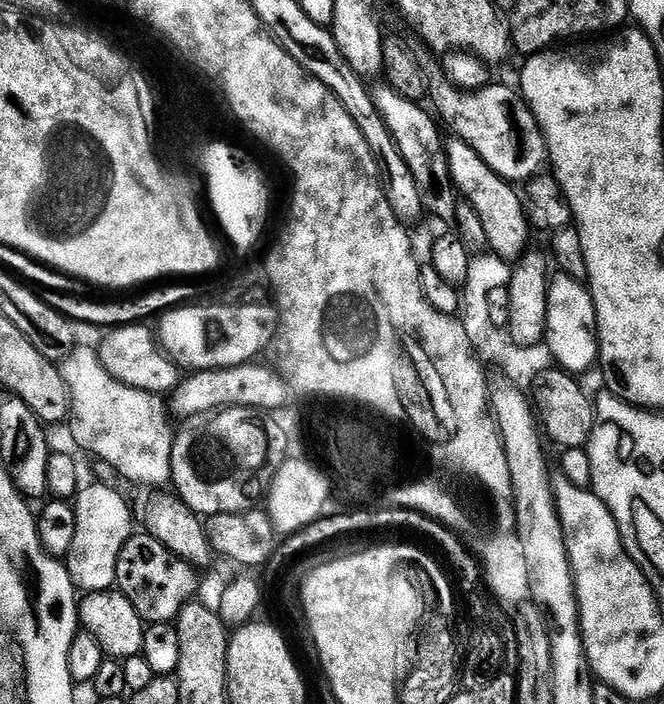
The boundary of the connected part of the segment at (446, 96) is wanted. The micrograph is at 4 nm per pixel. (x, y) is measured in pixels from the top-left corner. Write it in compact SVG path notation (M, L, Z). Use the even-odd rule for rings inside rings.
M443 71L427 81L427 99L432 99L435 115L452 127L451 135L464 140L503 180L527 182L541 171L546 160L544 135L532 111L515 87L489 86L479 90L457 87ZM444 120L445 122L444 122Z

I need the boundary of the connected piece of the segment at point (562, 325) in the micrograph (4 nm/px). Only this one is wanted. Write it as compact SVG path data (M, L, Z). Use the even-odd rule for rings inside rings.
M557 271L551 277L548 286L548 331L546 344L552 347L556 355L555 363L564 371L581 374L591 364L597 363L600 355L600 342L596 338L596 311L592 301L592 293L587 283Z

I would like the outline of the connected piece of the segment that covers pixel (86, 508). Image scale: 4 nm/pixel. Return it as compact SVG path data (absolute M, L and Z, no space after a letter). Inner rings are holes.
M85 483L74 497L74 540L66 557L72 585L81 593L106 592L115 585L118 554L134 534L132 512L120 492L108 484Z

